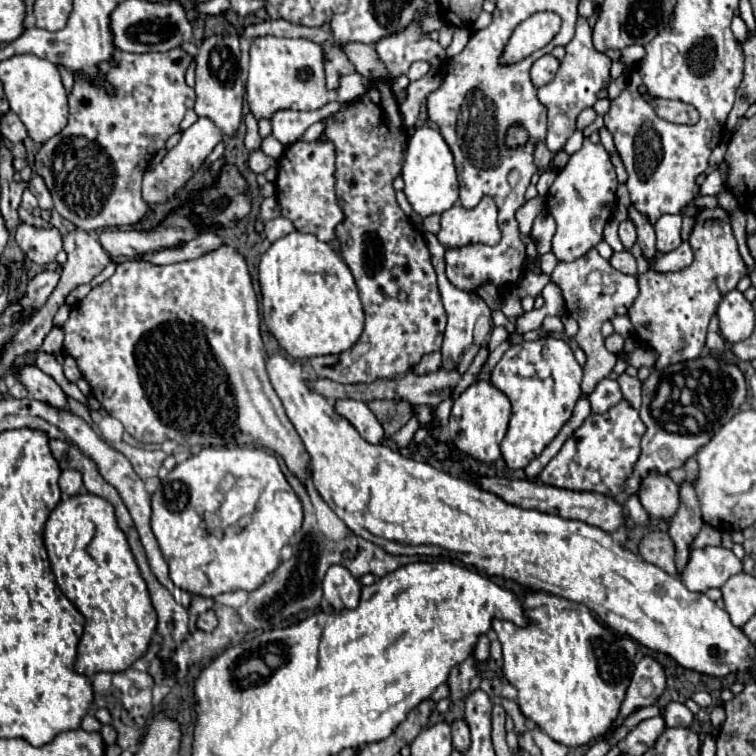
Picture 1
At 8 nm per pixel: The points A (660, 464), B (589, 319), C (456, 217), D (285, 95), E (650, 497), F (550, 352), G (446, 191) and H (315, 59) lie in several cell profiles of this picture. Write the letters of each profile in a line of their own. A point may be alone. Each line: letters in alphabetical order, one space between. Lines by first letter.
A
B
C
D H
E
F
G

